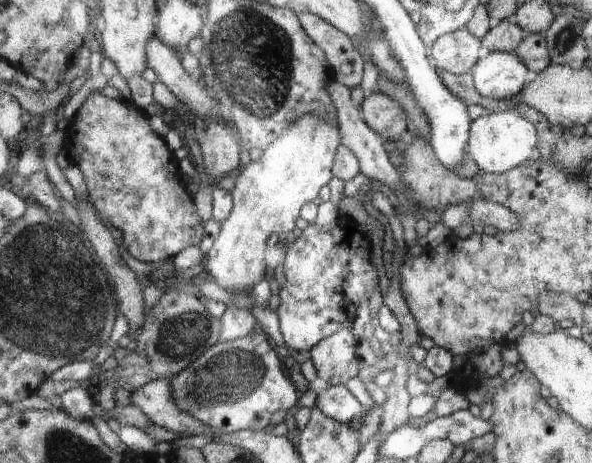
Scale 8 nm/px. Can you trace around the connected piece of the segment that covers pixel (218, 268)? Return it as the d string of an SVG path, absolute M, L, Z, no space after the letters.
M305 113L288 125L280 137L272 143L271 147L263 150L262 156L257 162L251 162L243 167L236 176L233 187L232 212L221 224L221 230L215 239L214 245L206 257L206 270L213 277L213 282L198 284L199 289L205 295L207 309L216 318L222 318L230 295L239 289L252 289L265 275L265 249L271 235L278 235L279 239L289 240L293 238L291 231L295 229L295 221L299 219L299 211L305 204L315 201L319 195L319 189L332 181L332 167L335 154L341 145L341 133L333 117L327 117L325 113Z

